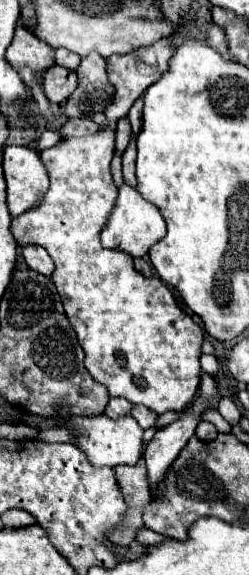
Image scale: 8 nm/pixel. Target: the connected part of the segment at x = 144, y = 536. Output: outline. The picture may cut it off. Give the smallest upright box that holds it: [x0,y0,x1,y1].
[137,527,169,545]

